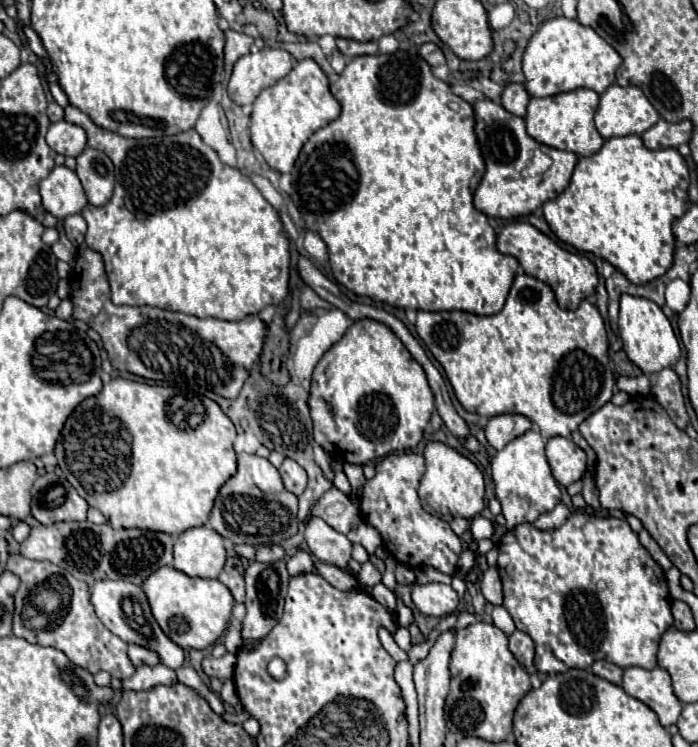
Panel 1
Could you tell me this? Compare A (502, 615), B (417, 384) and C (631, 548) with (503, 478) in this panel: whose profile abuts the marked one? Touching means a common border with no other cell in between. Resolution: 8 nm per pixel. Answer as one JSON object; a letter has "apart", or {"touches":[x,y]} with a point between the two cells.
{"A":"apart","B":"apart","C":{"touches":[520,523]}}

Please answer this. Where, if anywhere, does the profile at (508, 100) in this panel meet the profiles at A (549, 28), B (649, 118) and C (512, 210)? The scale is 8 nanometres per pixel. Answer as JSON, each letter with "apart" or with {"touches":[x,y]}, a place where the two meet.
{"A":{"touches":[526,90]},"B":"apart","C":{"touches":[509,111]}}

